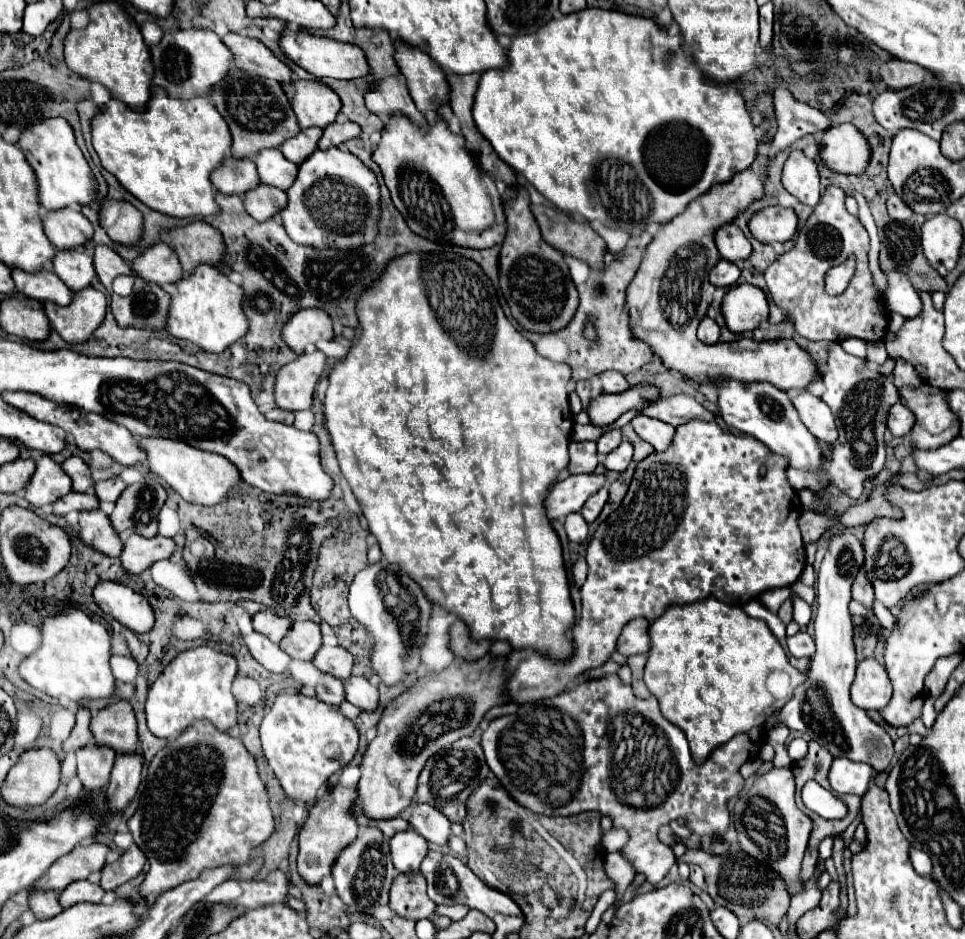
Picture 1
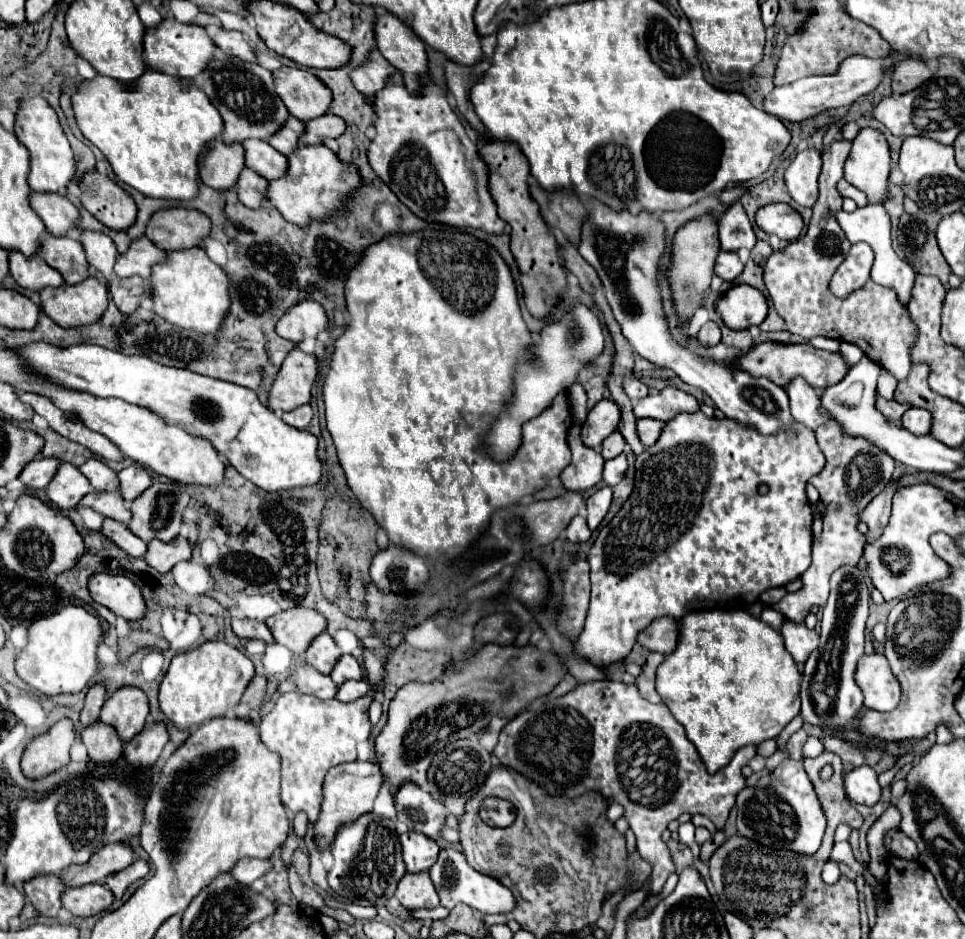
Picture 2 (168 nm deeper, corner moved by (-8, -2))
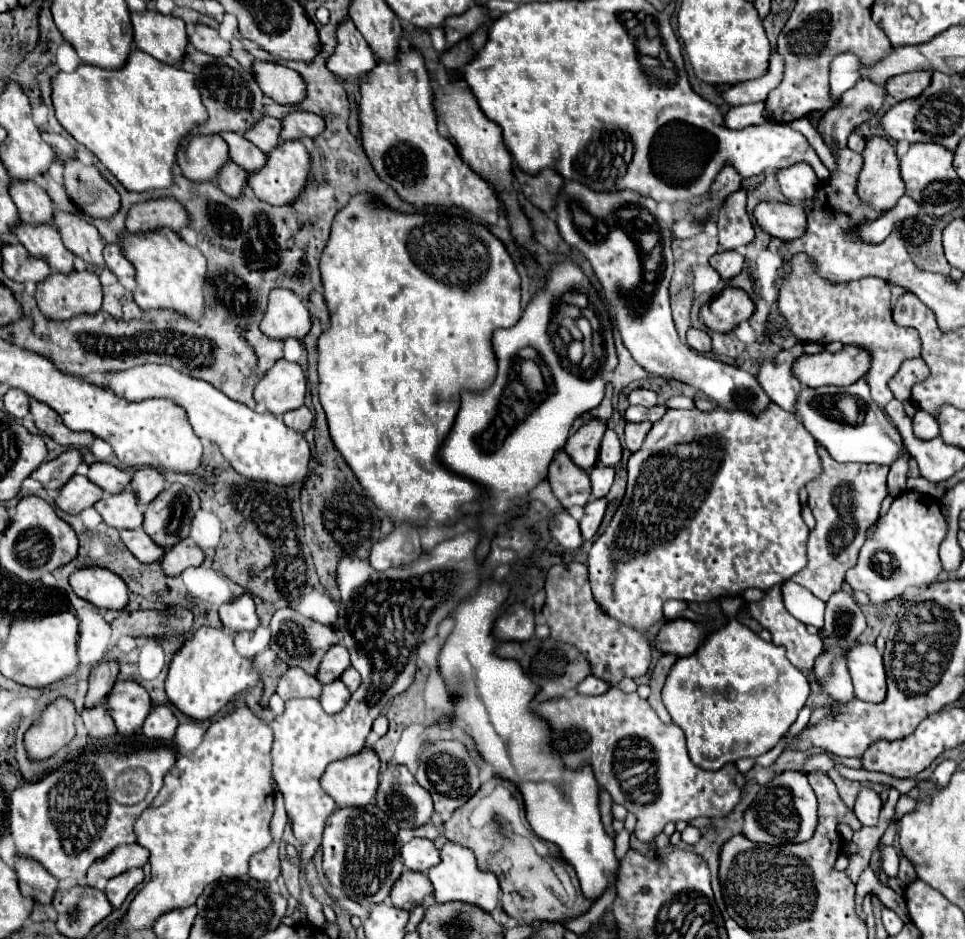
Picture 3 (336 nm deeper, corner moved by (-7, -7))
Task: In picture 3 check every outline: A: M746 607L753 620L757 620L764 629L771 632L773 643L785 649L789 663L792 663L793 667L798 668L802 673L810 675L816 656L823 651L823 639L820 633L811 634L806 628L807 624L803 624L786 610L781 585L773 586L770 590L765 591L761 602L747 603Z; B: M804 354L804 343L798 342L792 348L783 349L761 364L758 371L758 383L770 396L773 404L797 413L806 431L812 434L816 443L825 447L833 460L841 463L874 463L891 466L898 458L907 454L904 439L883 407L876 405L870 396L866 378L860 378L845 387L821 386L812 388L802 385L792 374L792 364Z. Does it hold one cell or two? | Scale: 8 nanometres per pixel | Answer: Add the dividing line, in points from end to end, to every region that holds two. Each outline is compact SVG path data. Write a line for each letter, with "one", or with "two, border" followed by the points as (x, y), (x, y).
A: one
B: two, border (803, 385), (796, 398), (797, 412)

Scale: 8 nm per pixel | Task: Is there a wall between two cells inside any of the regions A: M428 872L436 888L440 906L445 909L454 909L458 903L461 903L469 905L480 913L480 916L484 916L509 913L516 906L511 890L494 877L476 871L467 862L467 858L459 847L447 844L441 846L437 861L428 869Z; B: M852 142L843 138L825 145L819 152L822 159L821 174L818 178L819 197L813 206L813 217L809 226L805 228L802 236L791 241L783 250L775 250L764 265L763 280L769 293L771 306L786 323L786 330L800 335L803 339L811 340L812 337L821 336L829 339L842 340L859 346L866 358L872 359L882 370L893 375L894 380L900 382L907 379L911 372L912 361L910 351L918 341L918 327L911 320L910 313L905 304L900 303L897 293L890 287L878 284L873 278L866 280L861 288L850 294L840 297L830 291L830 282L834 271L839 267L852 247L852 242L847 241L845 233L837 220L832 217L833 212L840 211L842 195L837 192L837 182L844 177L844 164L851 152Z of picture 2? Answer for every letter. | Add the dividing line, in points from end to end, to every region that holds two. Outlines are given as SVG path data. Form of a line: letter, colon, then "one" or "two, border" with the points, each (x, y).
A: one
B: one

